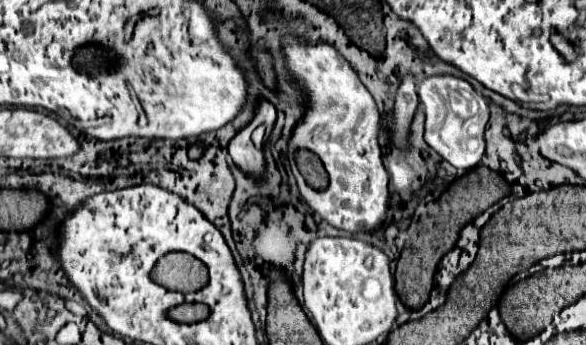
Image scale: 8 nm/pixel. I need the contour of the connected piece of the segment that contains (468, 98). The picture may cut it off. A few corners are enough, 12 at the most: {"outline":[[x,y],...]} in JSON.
{"outline":[[457,76],[419,84],[425,142],[473,170],[489,106]]}

